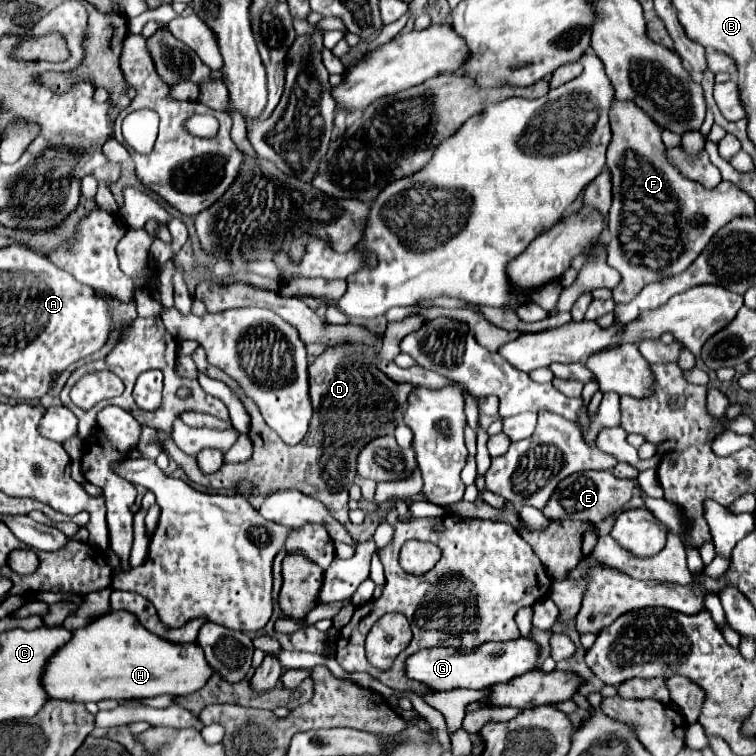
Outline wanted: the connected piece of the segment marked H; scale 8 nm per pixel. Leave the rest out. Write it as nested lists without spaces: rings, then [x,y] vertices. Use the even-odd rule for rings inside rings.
[[[111,612],[73,630],[71,640],[47,660],[41,682],[53,700],[99,702],[113,698],[119,702],[159,694],[185,696],[199,690],[209,676],[211,668],[195,642],[167,642],[145,630],[131,612]]]

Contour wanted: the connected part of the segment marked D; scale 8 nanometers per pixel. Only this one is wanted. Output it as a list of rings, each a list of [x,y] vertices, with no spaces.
[[[363,342],[337,344],[325,348],[325,352],[315,358],[315,362],[309,366],[309,396],[313,402],[313,420],[307,432],[307,440],[295,446],[283,444],[283,440],[279,440],[279,436],[271,432],[271,428],[267,428],[261,412],[257,412],[255,408],[255,402],[247,400],[247,396],[243,396],[243,390],[235,386],[223,370],[207,362],[207,354],[203,352],[203,348],[197,348],[191,358],[197,364],[199,372],[227,382],[233,392],[241,396],[251,414],[249,438],[253,442],[253,456],[247,462],[225,464],[213,474],[203,474],[195,462],[195,456],[187,456],[185,452],[181,452],[171,438],[159,442],[159,448],[177,462],[177,466],[187,474],[191,482],[207,488],[227,488],[237,492],[239,482],[249,480],[251,484],[255,484],[255,492],[251,496],[263,498],[285,488],[295,488],[327,504],[329,514],[347,528],[353,540],[361,543],[373,538],[377,526],[383,522],[383,516],[387,512],[385,506],[389,506],[389,502],[381,504],[379,510],[367,516],[363,524],[355,525],[349,522],[347,500],[349,488],[355,478],[355,456],[359,454],[359,448],[363,448],[363,444],[371,442],[375,436],[395,432],[397,424],[403,420],[403,410],[407,408],[409,396],[403,394],[403,388],[399,388],[399,384],[383,384],[383,372],[377,366],[375,348]]]

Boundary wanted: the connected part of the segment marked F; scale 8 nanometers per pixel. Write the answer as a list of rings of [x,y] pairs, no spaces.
[[[613,98],[609,108],[609,122],[613,130],[613,140],[607,150],[607,168],[613,174],[613,204],[609,210],[609,252],[607,252],[607,264],[621,274],[621,284],[613,288],[613,300],[615,302],[631,302],[639,290],[643,290],[647,284],[683,272],[707,246],[707,240],[739,216],[753,216],[755,214],[755,202],[753,198],[737,188],[733,182],[721,180],[715,188],[705,188],[699,182],[683,178],[671,164],[667,164],[665,158],[665,144],[661,140],[661,128],[659,124],[637,104],[631,100],[617,100]]]

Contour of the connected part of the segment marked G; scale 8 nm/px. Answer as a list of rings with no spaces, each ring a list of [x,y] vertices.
[[[517,638],[509,642],[487,642],[473,650],[455,650],[451,646],[425,648],[407,658],[405,676],[413,682],[427,686],[433,692],[455,690],[455,688],[487,690],[491,684],[507,682],[519,674],[533,670],[537,656],[539,656],[539,646],[529,638]]]

